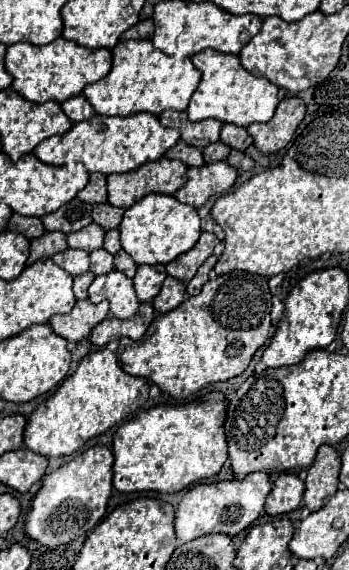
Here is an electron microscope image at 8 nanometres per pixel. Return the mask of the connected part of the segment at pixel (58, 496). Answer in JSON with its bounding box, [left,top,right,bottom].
[26,445,112,547]

